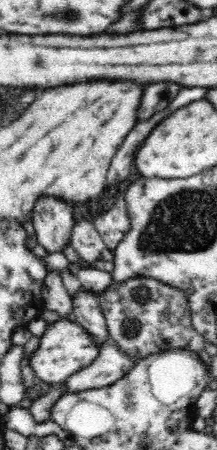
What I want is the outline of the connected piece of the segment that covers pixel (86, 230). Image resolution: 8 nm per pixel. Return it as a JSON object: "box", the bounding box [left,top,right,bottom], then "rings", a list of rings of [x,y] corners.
{"box":[70,220,105,263],"rings":[[[87,220],[74,224],[70,244],[80,255],[80,259],[86,263],[94,263],[97,259],[101,259],[102,250],[105,248],[96,226]]]}

